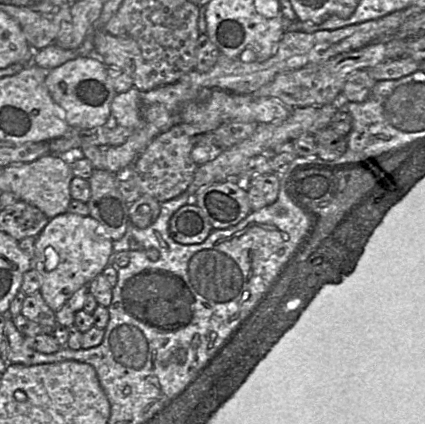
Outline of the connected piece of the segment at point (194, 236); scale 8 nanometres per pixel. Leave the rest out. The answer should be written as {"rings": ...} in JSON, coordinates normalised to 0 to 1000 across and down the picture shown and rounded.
{"rings":[[[438,481],[402,512],[398,547],[409,568],[433,575],[475,573],[501,542],[475,495],[459,481]]]}

